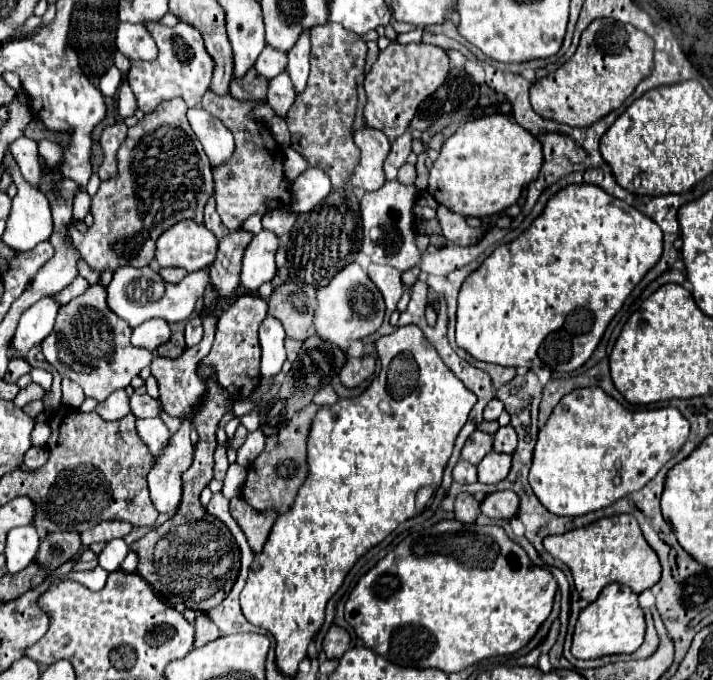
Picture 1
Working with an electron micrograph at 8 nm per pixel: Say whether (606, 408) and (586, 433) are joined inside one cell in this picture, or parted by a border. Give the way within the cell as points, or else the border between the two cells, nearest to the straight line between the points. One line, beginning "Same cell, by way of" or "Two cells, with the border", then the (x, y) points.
Same cell, by way of (597, 422)

